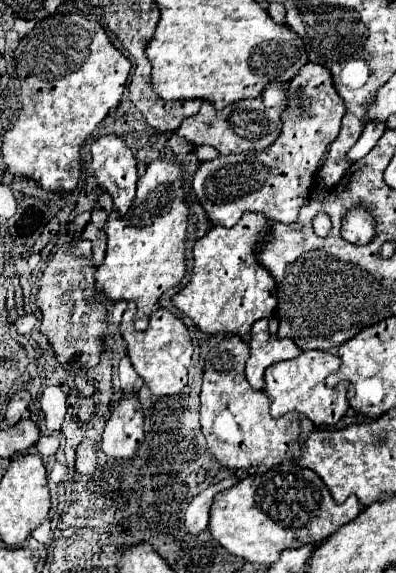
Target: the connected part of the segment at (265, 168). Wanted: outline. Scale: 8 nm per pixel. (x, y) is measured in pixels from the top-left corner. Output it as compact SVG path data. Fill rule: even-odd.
M314 62L306 64L302 74L298 74L290 82L290 88L286 90L286 108L282 112L282 130L274 144L270 144L262 152L242 152L242 154L218 156L218 158L206 160L198 166L194 180L192 180L192 188L194 188L200 204L204 206L210 222L230 228L248 210L264 214L272 222L280 222L280 224L296 222L300 208L304 204L308 204L312 198L312 192L316 188L316 174L322 166L328 146L338 136L340 120L342 120L344 112L346 112L344 100L336 92L334 80L332 80L332 74L328 72L328 68L322 64L314 64Z

